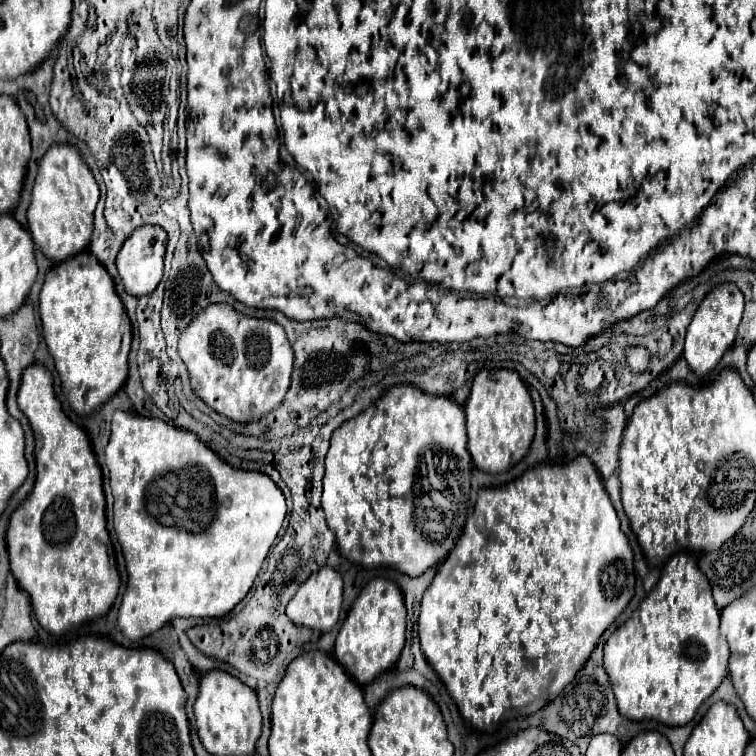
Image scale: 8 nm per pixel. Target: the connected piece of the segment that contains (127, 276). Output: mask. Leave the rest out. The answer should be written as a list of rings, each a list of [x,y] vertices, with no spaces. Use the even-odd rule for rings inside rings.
[[[145,224],[141,228],[137,228],[121,246],[119,254],[117,254],[117,270],[119,276],[125,284],[125,290],[133,296],[143,296],[149,294],[157,288],[157,284],[161,282],[163,276],[163,256],[165,256],[165,240],[167,234],[161,226],[151,226]]]

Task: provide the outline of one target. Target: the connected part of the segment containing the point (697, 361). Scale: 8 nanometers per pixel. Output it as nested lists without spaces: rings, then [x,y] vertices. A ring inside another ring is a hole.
[[[719,284],[703,298],[685,336],[683,358],[687,360],[691,372],[695,372],[697,376],[703,376],[703,374],[709,374],[719,364],[725,350],[731,348],[731,344],[735,342],[741,314],[743,314],[743,294],[735,284]]]

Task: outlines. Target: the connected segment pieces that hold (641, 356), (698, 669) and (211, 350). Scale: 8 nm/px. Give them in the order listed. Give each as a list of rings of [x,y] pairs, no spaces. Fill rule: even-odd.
[[[635,346],[635,348],[629,348],[625,354],[627,354],[627,364],[629,364],[629,368],[631,368],[633,372],[641,374],[641,372],[649,370],[651,354],[649,354],[647,348],[643,348],[643,346]]]
[[[689,552],[675,554],[663,570],[657,586],[639,604],[633,616],[617,628],[605,642],[605,672],[621,714],[629,720],[657,720],[667,726],[685,726],[693,720],[699,706],[719,688],[727,676],[729,648],[719,632],[721,614],[713,602],[711,586]]]
[[[227,304],[207,306],[201,314],[197,314],[197,318],[193,318],[189,330],[181,334],[179,356],[187,364],[193,392],[215,412],[231,418],[233,422],[255,422],[269,410],[277,408],[289,390],[295,362],[295,354],[285,330],[277,322],[243,316]]]

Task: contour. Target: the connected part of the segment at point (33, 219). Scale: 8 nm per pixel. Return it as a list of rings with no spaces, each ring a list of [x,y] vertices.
[[[57,144],[39,162],[37,180],[27,210],[29,232],[35,246],[53,262],[63,262],[87,250],[93,234],[93,212],[99,200],[99,186],[75,146]]]

